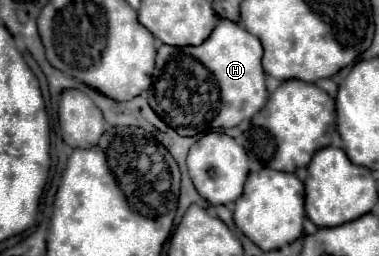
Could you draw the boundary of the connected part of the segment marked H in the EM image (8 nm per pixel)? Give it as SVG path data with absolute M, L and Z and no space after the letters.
M222 19L212 35L198 47L180 49L162 45L158 49L152 75L150 107L178 135L200 135L216 129L236 127L244 119L252 119L268 99L264 83L266 75L260 59L260 39L250 35L240 23L228 19Z

